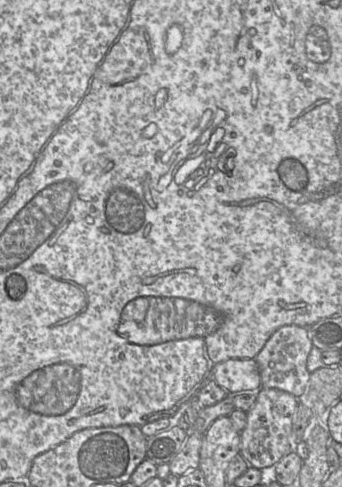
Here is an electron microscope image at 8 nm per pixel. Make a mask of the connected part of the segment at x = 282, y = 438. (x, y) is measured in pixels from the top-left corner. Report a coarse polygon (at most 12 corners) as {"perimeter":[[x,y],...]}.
{"perimeter":[[259,389],[246,412],[240,454],[274,466],[294,451],[299,400]]}

